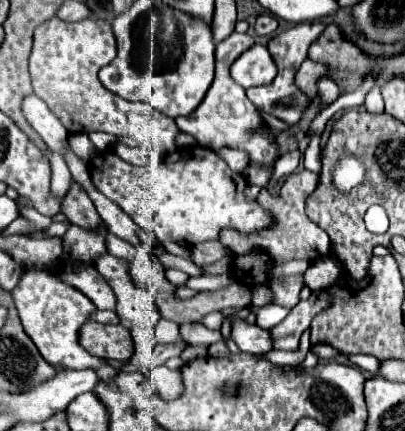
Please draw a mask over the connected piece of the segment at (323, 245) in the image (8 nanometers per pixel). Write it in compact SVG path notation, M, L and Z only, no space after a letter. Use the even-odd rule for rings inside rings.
M303 170L297 174L291 174L285 184L281 186L281 194L277 198L273 198L265 188L259 192L257 202L271 214L271 218L275 220L269 228L265 230L257 230L251 234L241 234L233 228L223 228L219 234L221 244L225 246L229 256L239 256L239 254L247 254L253 246L259 246L265 254L269 254L275 262L285 264L289 260L305 260L309 257L309 261L317 260L325 254L329 254L329 236L327 232L323 232L315 222L311 222L305 214L305 200L315 192L315 188L319 186L319 174L311 172L311 170Z

